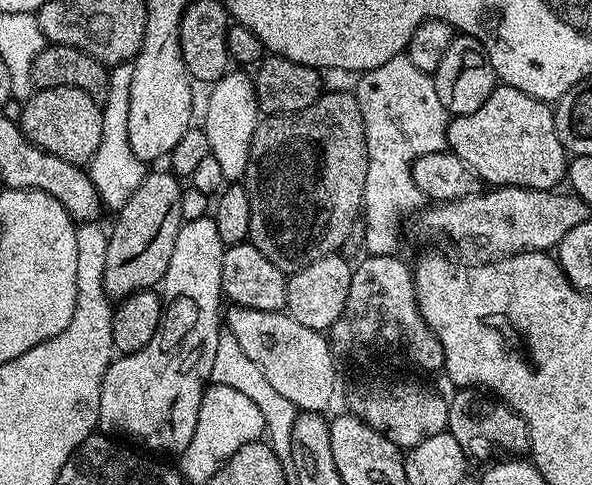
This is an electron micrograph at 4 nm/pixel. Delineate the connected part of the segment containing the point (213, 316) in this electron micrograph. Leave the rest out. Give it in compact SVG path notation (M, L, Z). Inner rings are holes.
M211 215L181 224L178 239L174 239L170 267L166 267L162 282L160 322L146 347L117 356L108 366L100 388L101 426L109 425L114 432L125 433L156 453L179 455L190 447L190 439L194 439L194 427L198 423L198 407L212 376L214 350L222 332L220 301L224 297L222 259L225 248L222 239L218 239L218 227L214 227Z

